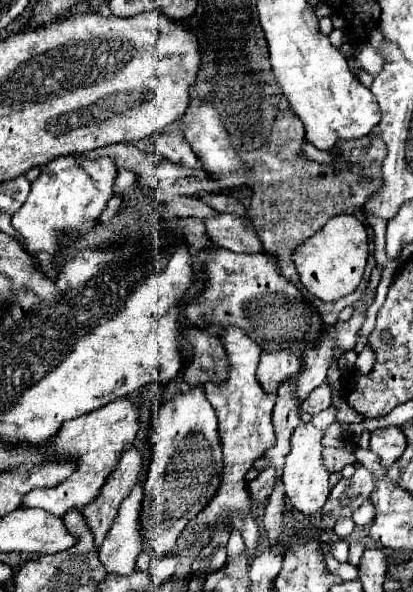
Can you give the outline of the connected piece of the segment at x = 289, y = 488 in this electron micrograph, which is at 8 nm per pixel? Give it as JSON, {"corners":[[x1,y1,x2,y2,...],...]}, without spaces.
{"corners":[[301,422,301,426,297,426,291,436,291,452,287,454,287,462,283,470,283,484,285,484,287,498,291,506,303,516,317,516,317,512,321,512,331,492,329,472,323,470,321,466,321,454,323,454,321,438,323,438,323,430,317,430,311,422,309,424]]}

